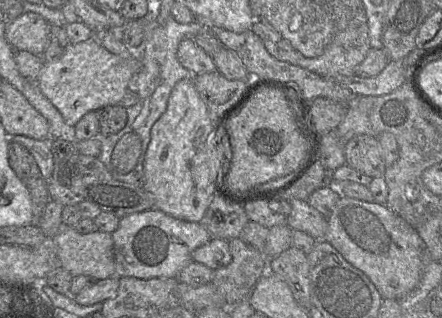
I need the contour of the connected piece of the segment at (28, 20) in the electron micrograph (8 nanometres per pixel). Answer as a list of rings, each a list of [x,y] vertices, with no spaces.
[[[23,12],[5,24],[5,37],[15,51],[42,56],[49,40],[51,24],[35,12]]]

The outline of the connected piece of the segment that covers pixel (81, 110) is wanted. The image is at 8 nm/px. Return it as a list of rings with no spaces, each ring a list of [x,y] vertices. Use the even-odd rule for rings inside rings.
[[[93,38],[77,44],[70,43],[57,60],[43,61],[36,85],[60,112],[71,131],[86,113],[118,105],[132,86],[139,68],[139,53],[131,58],[122,58],[109,52]]]

